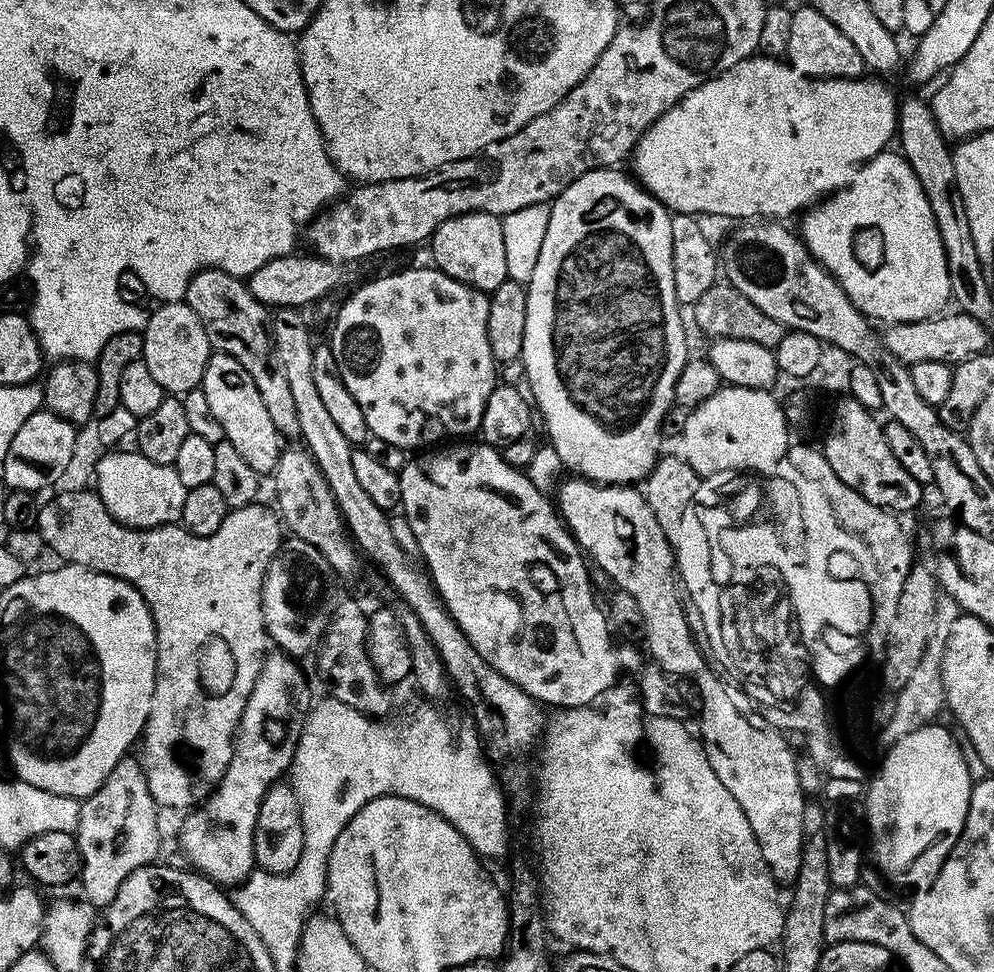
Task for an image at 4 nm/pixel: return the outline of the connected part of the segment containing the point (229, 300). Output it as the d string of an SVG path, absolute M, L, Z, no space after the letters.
M219 270L200 272L191 277L188 281L186 303L201 319L213 349L216 352L225 352L230 358L234 358L234 362L246 366L246 374L254 378L254 386L258 386L258 394L262 394L262 402L266 402L266 410L270 410L270 418L274 418L274 426L280 431L281 437L299 437L298 408L294 406L294 394L290 391L290 382L286 382L286 374L276 362L276 348L272 344L270 309L262 302L258 302L258 298L254 298L254 294L241 277L231 276Z

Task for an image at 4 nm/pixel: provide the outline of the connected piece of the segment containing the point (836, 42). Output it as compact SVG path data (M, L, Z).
M810 6L797 7L792 13L786 60L798 74L811 76L814 80L854 80L863 77L866 72L862 54L858 54L850 38L846 38L846 34L842 34L830 18L822 18L822 14Z

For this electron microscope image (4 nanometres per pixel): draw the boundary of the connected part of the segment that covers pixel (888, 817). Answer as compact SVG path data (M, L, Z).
M929 726L902 738L899 742L891 745L887 749L888 757L884 760L884 765L880 768L880 773L876 776L876 781L872 784L872 789L868 792L868 828L872 831L872 852L876 855L876 868L884 875L884 880L896 892L901 892L907 898L915 898L926 894L934 886L934 882L940 877L940 871L946 866L950 854L956 849L957 842L962 838L962 834L968 826L968 811L972 805L972 789L974 783L970 778L970 770L967 768L967 760L963 756L963 750L960 748L959 739L951 736L944 728L940 726Z

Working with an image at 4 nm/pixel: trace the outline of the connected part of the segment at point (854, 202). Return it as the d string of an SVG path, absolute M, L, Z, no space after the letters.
M892 150L881 152L879 156L876 156L857 172L848 188L843 188L840 192L827 197L823 202L809 208L807 212L803 213L802 219L799 221L799 223L801 222L800 228L798 227L798 235L810 250L810 254L839 282L842 290L846 290L850 302L854 302L857 310L873 322L885 320L885 325L888 326L913 324L939 317L947 309L944 307L952 300L948 259L946 250L942 246L942 234L938 234L938 222L934 222L934 210L930 210L930 198L926 198L926 190L922 190L922 182L918 182L918 174L914 174L914 170L908 165L903 155L893 152Z

